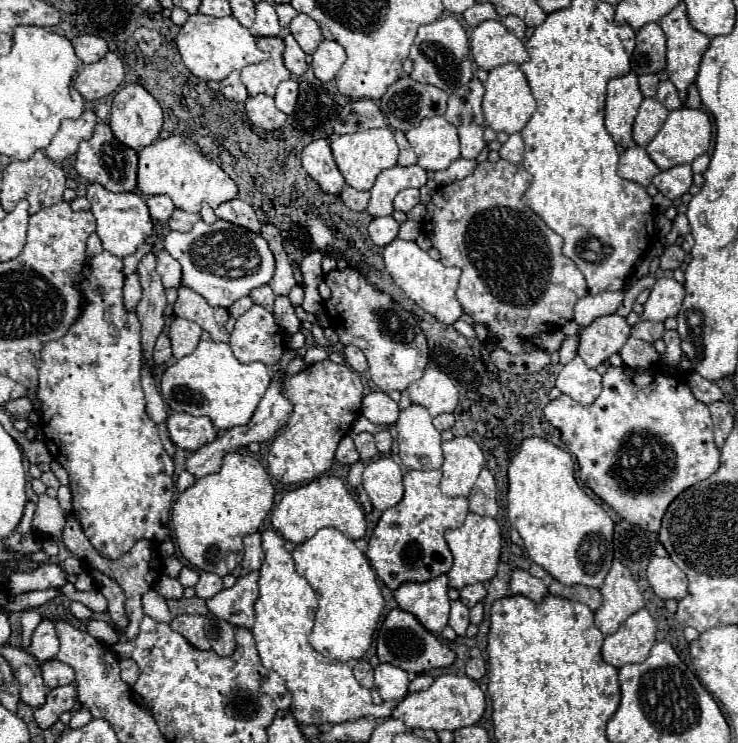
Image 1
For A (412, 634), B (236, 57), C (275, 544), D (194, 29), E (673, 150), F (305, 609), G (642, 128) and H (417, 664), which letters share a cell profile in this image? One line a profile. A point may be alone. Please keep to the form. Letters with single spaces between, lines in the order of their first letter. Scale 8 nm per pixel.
A H
B D
C F
E
G

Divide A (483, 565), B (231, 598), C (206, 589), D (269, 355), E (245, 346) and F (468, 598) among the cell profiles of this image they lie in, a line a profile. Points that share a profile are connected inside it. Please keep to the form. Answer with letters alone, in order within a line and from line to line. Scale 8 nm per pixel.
A
B
C
D E
F

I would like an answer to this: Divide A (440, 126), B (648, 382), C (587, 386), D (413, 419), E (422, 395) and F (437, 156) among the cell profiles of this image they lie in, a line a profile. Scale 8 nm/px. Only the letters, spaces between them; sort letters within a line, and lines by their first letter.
A F
B
C
D
E

